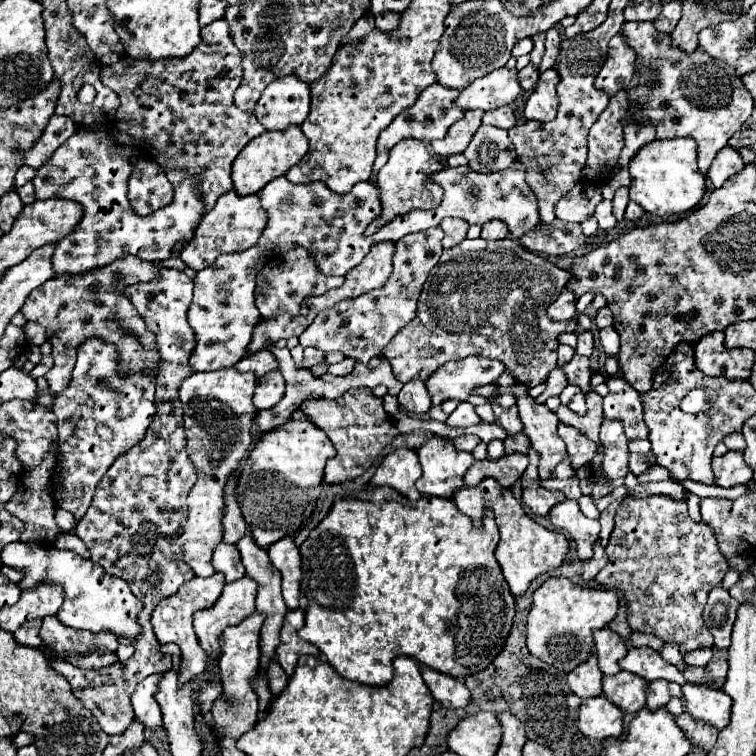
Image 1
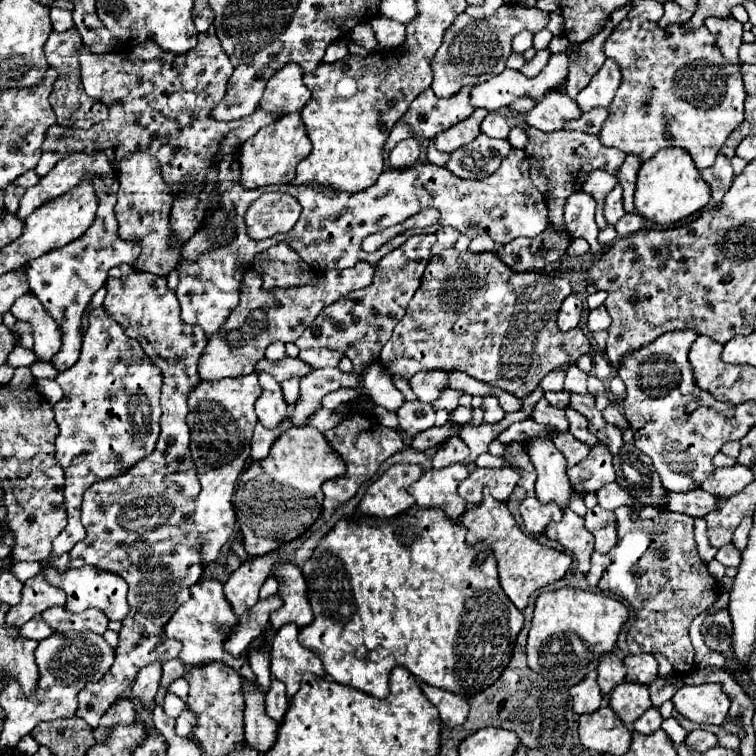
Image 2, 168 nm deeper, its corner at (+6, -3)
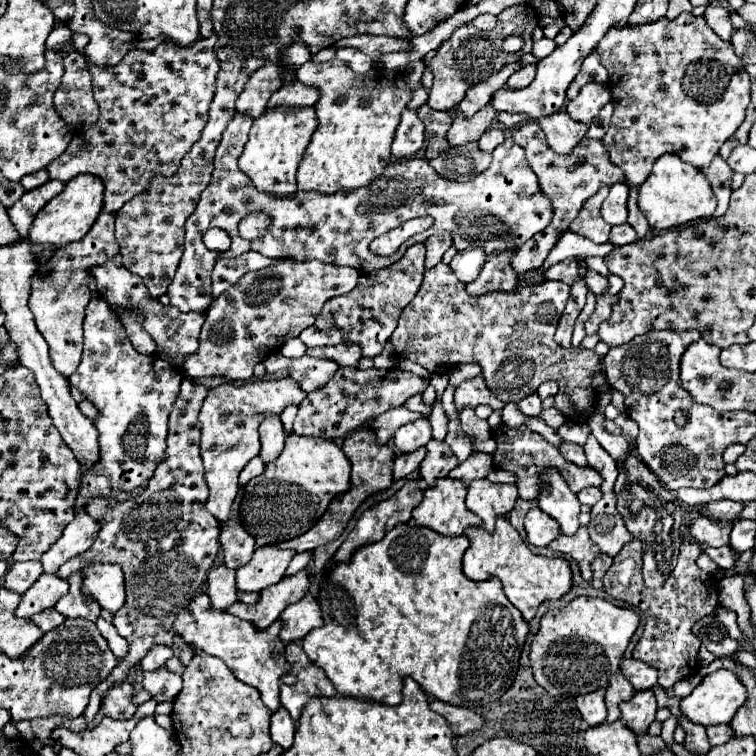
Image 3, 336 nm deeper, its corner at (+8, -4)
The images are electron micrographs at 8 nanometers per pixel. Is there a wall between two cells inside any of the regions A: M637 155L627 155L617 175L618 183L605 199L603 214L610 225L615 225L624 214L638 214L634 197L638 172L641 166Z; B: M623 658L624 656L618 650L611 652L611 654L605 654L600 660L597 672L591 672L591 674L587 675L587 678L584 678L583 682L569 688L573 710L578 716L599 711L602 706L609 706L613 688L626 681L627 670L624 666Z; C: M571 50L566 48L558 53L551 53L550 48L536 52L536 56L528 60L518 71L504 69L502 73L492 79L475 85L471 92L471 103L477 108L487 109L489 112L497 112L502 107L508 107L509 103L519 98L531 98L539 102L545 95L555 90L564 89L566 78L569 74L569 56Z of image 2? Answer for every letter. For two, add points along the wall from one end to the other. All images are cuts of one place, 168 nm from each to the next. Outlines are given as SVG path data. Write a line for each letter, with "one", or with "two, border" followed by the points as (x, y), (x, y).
A: two, border (617, 183), (622, 188), (622, 205), (626, 213)
B: two, border (597, 672), (596, 681), (601, 694), (602, 705)
C: two, border (551, 53), (543, 69), (535, 76), (528, 77), (519, 71)

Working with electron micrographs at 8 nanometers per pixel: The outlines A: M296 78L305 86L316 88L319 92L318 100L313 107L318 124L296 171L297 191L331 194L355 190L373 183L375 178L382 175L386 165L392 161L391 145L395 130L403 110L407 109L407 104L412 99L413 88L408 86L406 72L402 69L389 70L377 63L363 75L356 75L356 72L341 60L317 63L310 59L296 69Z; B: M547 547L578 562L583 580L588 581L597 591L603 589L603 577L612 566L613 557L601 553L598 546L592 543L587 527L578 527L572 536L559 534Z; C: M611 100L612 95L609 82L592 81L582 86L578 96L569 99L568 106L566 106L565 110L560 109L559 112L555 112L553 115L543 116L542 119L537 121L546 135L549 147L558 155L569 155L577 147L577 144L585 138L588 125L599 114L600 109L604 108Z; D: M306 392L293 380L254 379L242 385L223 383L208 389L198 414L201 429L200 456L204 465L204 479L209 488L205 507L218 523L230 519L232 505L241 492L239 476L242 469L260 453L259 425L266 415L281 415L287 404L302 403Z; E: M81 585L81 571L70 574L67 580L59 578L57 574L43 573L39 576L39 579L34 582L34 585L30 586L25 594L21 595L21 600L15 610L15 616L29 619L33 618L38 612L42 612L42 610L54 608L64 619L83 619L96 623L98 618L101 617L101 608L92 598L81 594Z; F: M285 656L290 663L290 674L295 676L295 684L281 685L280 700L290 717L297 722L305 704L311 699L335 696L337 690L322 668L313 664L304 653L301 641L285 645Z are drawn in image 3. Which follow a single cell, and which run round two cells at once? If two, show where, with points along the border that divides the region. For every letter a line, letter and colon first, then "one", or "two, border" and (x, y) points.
A: one
B: two, border (600, 552), (590, 563), (592, 576), (589, 582)
C: two, border (565, 109), (573, 119), (587, 125)
D: one
E: two, border (67, 580), (67, 592), (54, 607)
F: one

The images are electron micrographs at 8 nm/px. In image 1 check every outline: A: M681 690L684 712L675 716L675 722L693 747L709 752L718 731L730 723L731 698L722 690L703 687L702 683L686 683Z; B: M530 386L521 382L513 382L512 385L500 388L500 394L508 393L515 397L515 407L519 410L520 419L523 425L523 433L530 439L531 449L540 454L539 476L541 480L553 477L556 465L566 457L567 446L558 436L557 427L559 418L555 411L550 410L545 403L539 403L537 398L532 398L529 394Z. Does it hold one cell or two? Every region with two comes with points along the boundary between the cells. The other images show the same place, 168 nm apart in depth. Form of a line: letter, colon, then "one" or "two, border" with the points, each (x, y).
A: two, border (684, 711), (695, 720), (702, 720), (717, 731)
B: one

